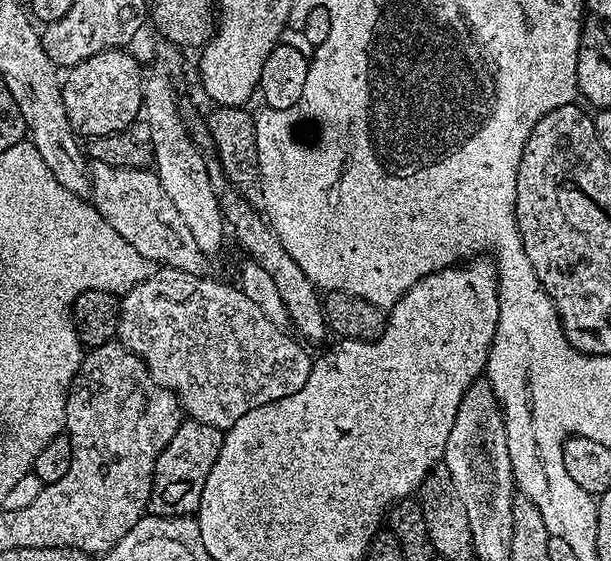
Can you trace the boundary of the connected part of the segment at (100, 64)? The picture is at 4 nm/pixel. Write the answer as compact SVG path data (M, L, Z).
M108 48L68 69L61 82L61 93L73 131L81 138L122 132L142 115L142 87L143 68L141 72L140 62L125 48Z

